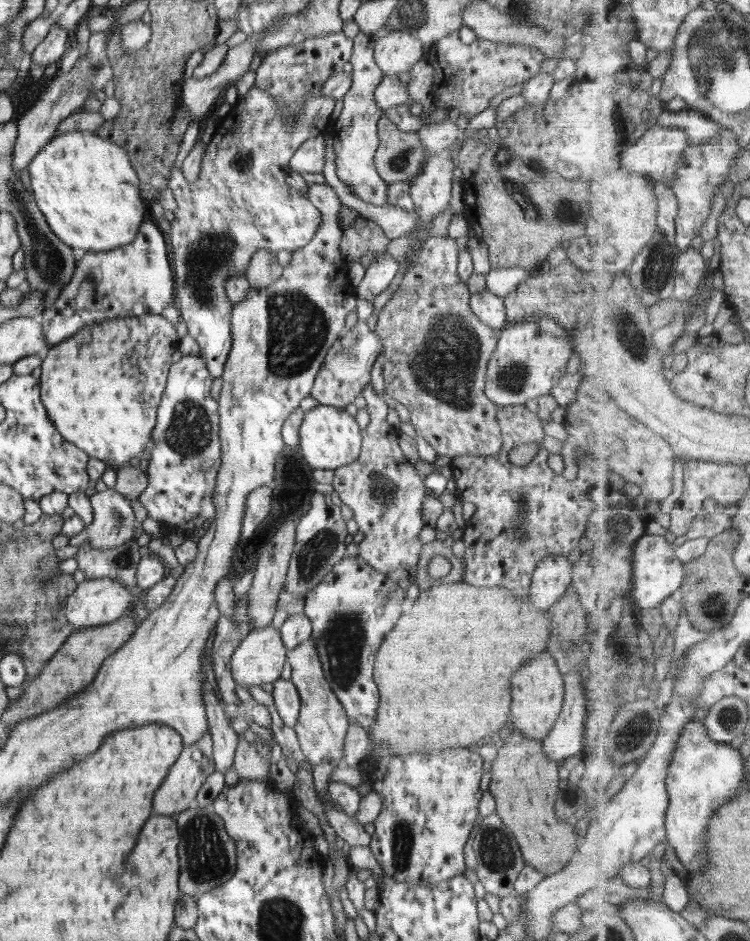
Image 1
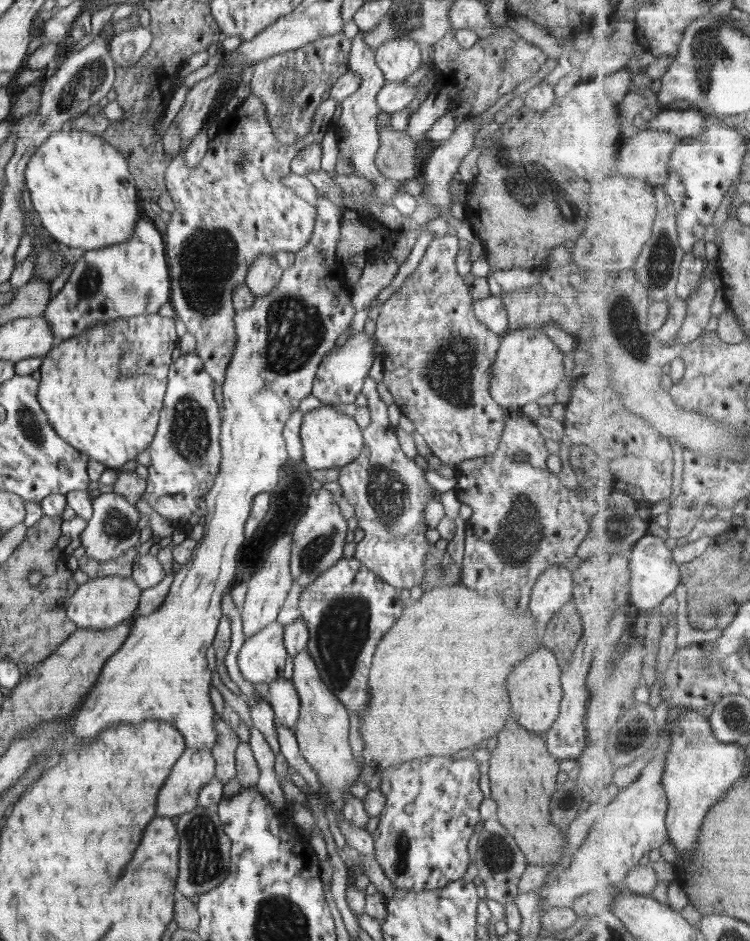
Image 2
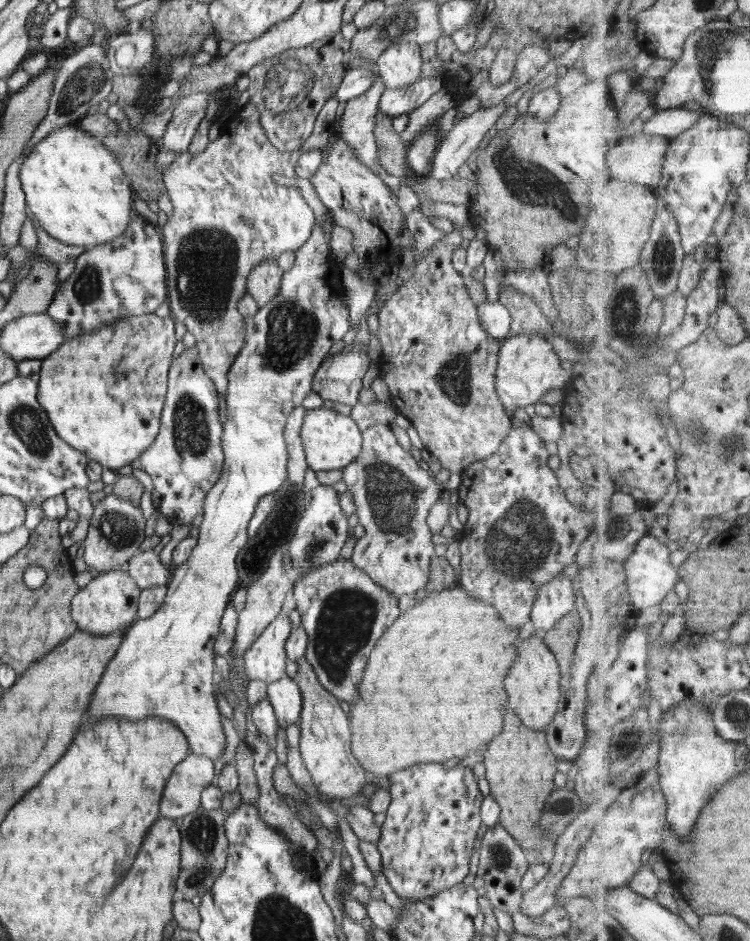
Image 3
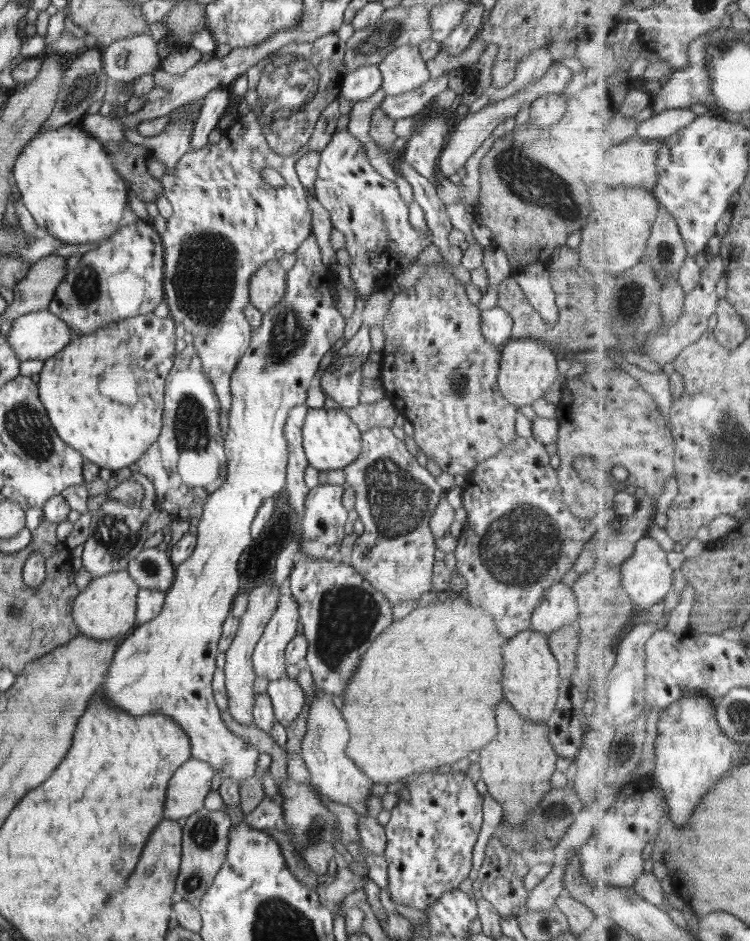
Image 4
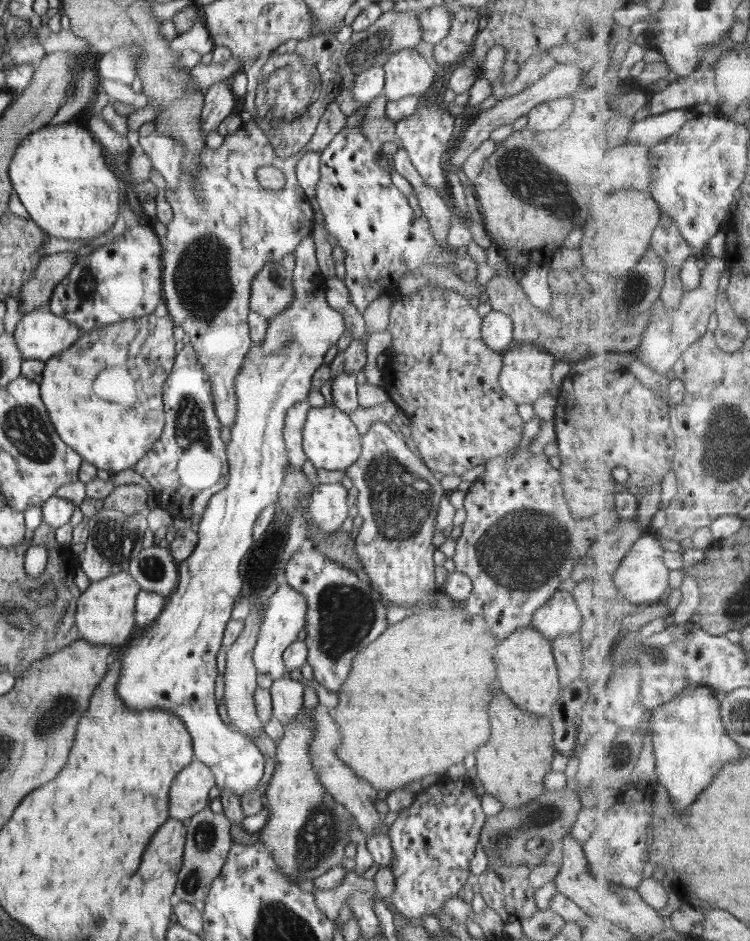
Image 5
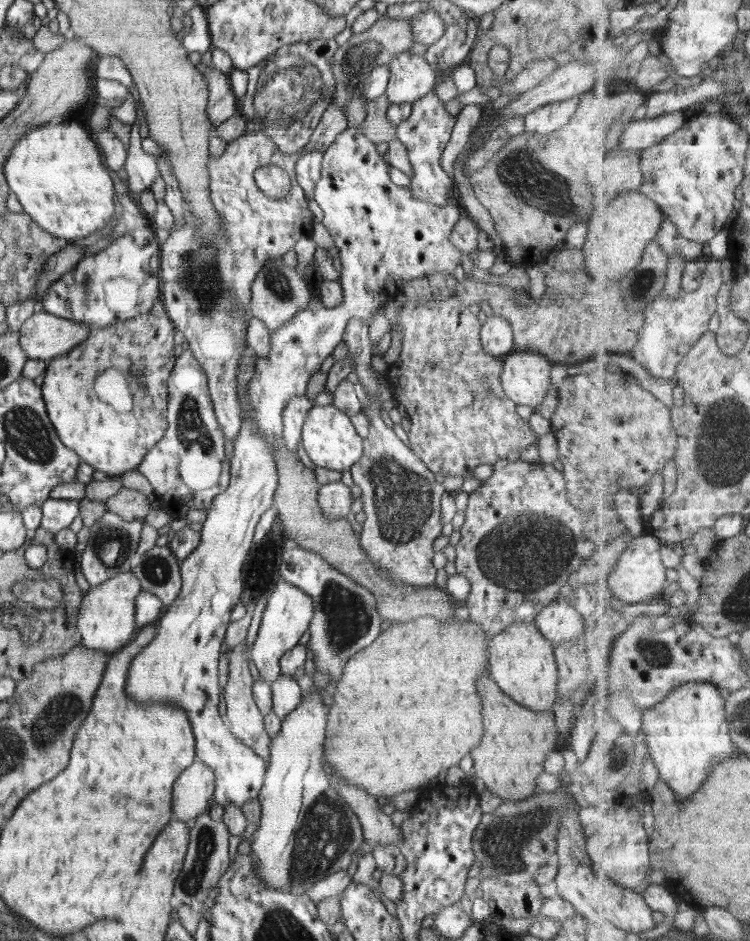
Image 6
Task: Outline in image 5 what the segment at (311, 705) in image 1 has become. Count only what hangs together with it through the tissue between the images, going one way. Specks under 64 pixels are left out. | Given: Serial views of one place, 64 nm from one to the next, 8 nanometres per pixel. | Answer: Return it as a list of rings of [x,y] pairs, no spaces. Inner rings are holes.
[[[317,706],[313,710],[313,720],[315,721],[315,728],[313,729],[316,730],[316,733],[308,745],[308,752],[310,752],[310,766],[314,772],[318,772],[316,773],[318,782],[326,788],[326,792],[336,802],[345,805],[346,810],[356,819],[360,830],[366,834],[366,838],[372,837],[372,833],[376,833],[376,831],[382,831],[388,835],[390,828],[386,826],[382,820],[382,815],[376,810],[376,802],[378,801],[376,789],[368,781],[358,777],[354,773],[354,769],[346,765],[340,757],[336,757],[338,744],[342,742],[342,729],[339,729],[339,725],[335,724],[331,709]]]

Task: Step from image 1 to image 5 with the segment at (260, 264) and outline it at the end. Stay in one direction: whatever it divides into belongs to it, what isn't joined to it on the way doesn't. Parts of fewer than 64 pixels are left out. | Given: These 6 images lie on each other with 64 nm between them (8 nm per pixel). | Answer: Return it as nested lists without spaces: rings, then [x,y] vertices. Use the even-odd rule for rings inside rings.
[[[267,262],[256,273],[251,286],[249,309],[266,320],[284,311],[294,299],[294,282],[281,262]]]

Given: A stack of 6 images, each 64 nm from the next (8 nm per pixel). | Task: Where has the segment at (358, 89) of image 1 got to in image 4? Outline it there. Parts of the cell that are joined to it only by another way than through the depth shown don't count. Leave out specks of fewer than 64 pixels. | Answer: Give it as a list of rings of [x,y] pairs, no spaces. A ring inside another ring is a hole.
[[[380,88],[376,90],[376,93],[370,95],[369,98],[364,98],[356,102],[348,114],[350,120],[348,120],[348,127],[345,130],[361,143],[361,146],[369,156],[368,160],[374,170],[384,177],[385,180],[395,184],[400,174],[389,164],[388,156],[385,154],[385,151],[380,149],[370,137],[373,113],[374,110],[377,110],[377,107],[381,105],[383,98],[384,92],[383,89]]]

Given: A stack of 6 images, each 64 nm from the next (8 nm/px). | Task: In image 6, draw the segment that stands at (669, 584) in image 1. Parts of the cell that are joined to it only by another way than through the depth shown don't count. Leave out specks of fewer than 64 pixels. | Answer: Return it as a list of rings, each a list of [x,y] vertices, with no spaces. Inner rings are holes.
[[[656,534],[636,536],[630,542],[630,546],[620,558],[608,582],[620,599],[627,603],[644,603],[661,598],[671,584],[668,580],[668,567],[664,562],[662,546],[664,546],[664,540]]]

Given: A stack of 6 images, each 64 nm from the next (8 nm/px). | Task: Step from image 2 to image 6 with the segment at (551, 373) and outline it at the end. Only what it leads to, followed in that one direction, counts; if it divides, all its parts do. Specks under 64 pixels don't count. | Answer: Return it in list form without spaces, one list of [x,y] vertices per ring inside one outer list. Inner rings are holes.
[[[526,349],[512,350],[502,359],[500,382],[506,396],[517,405],[533,406],[536,410],[549,391],[553,363]]]

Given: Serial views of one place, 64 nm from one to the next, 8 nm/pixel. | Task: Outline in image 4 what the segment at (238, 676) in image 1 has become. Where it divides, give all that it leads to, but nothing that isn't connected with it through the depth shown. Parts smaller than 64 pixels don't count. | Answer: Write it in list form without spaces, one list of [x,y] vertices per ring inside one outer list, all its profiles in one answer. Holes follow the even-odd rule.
[[[285,582],[281,589],[278,607],[266,624],[259,642],[255,645],[251,661],[256,676],[275,681],[286,676],[287,662],[284,651],[297,635],[299,613],[296,600]]]

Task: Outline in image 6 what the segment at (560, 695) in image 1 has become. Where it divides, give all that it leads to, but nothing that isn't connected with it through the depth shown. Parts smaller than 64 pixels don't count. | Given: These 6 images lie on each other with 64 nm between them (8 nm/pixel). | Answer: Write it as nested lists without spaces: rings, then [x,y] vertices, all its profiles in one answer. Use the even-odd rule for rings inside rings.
[[[533,622],[515,623],[501,634],[487,636],[492,678],[514,702],[533,711],[548,711],[557,701],[559,672],[553,656],[553,646]]]

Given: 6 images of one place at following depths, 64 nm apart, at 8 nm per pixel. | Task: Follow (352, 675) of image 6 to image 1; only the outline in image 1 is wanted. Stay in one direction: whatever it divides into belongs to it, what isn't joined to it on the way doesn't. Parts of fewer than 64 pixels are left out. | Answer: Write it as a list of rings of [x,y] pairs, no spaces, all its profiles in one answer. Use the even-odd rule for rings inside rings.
[[[463,580],[454,584],[438,581],[428,590],[420,591],[416,602],[401,614],[396,625],[386,634],[376,654],[374,681],[378,685],[378,710],[375,724],[368,730],[371,753],[437,752],[481,744],[498,734],[510,721],[508,676],[512,676],[524,662],[544,652],[550,638],[548,612],[528,602],[530,595],[528,601],[518,600],[502,586],[479,588]]]

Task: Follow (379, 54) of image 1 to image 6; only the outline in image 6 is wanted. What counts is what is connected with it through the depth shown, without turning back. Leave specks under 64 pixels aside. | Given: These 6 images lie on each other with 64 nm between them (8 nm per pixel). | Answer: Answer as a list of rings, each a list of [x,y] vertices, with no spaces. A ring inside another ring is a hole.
[[[403,50],[390,61],[385,95],[390,104],[413,104],[436,85],[436,73],[422,55]]]

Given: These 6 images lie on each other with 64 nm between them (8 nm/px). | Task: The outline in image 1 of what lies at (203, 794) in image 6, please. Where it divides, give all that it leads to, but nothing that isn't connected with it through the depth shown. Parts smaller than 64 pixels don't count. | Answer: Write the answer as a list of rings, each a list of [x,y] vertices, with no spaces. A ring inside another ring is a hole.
[[[206,733],[202,736],[200,741],[183,748],[180,756],[176,759],[176,762],[170,767],[166,780],[162,782],[162,786],[158,788],[158,792],[154,794],[154,802],[152,802],[152,808],[156,810],[156,814],[173,814],[184,812],[184,810],[190,809],[196,800],[196,795],[202,786],[202,783],[206,781],[206,777],[210,776],[210,773],[214,771],[213,760],[213,742],[211,733]]]

